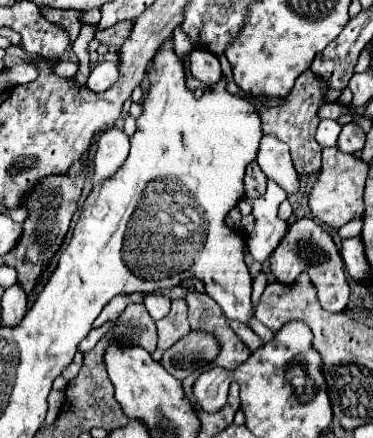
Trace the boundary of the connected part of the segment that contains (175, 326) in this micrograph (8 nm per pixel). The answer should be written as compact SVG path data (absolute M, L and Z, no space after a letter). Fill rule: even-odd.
M172 299L172 309L166 317L156 321L158 327L158 349L152 353L156 361L160 361L162 353L172 347L178 339L186 337L190 333L190 325L186 319L186 301L184 299Z

